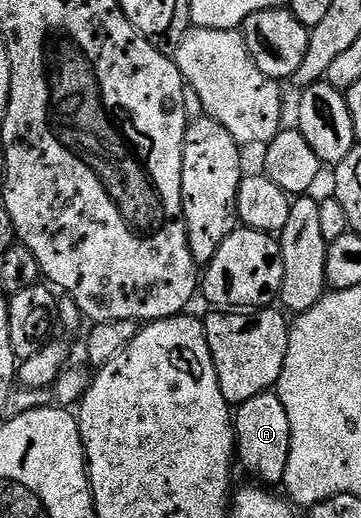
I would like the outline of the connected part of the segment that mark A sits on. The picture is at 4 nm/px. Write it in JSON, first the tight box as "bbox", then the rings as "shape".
{"bbox":[233,390,291,485],"shape":[[[276,390],[264,391],[251,397],[251,401],[236,404],[233,434],[240,466],[242,463],[257,478],[254,480],[265,485],[280,484],[284,480],[291,449],[291,421],[287,421],[287,409],[283,409],[283,401],[279,401]]]}

